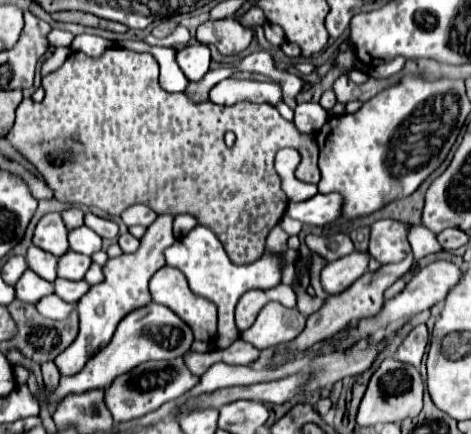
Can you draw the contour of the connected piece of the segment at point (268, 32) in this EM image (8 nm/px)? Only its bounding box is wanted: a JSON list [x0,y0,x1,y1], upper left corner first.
[265,22,285,46]

